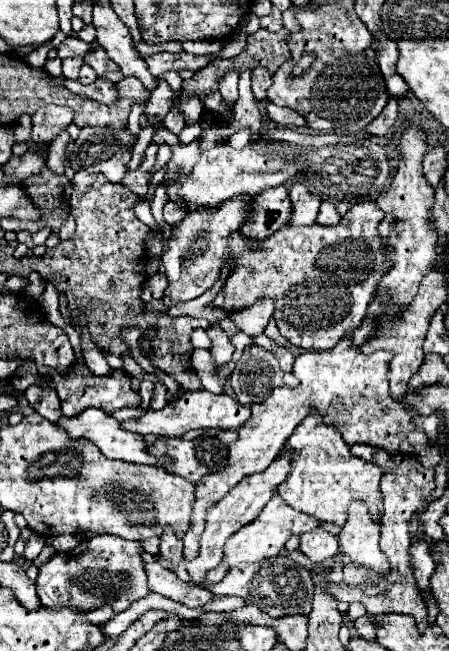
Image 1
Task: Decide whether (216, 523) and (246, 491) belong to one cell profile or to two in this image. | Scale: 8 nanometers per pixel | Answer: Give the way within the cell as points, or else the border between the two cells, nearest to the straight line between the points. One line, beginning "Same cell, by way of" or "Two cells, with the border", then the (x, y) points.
Same cell, by way of (236, 510)

